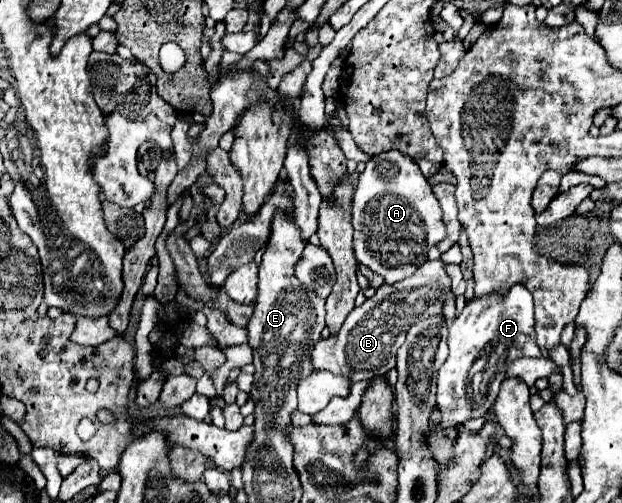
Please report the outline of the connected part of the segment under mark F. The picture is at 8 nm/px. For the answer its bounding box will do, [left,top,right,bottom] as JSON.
[437,284,541,426]

